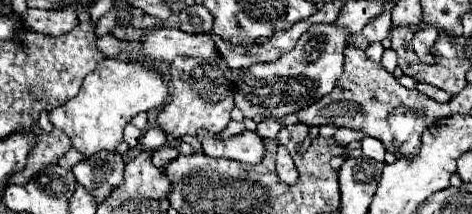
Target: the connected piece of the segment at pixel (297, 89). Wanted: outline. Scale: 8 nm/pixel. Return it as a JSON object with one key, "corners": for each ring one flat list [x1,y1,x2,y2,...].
{"corners":[[312,24,312,28,300,36,296,46,278,60,232,70,236,106,246,118,264,114,266,118,278,120,318,102,332,92,336,80,344,72,344,48,350,44,350,36,352,32,336,28,334,24]]}

